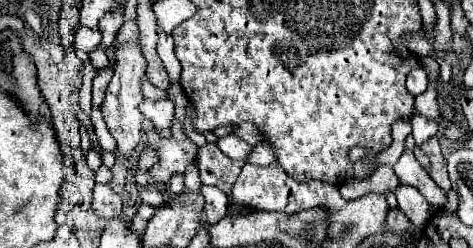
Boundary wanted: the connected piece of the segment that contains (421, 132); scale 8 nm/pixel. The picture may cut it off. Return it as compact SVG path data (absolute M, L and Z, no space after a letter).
M412 116L412 136L416 144L424 144L432 134L438 132L438 124L426 116Z

